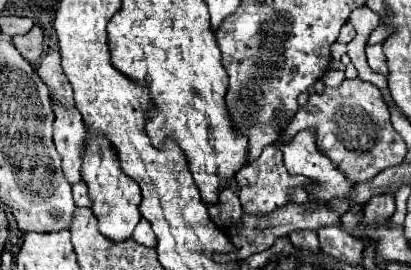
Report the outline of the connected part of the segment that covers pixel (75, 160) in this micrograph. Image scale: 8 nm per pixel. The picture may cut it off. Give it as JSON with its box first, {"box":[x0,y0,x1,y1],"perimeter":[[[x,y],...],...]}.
{"box":[54,106,86,186],"perimeter":[[[54,106],[54,114],[56,114],[56,120],[54,120],[54,144],[56,144],[56,150],[58,150],[60,158],[62,158],[64,176],[74,186],[74,184],[78,184],[82,180],[82,176],[80,176],[80,150],[82,150],[82,144],[84,144],[84,138],[86,138],[86,126],[84,126],[84,120],[80,118],[80,112],[76,108],[68,110],[68,108]]]}

